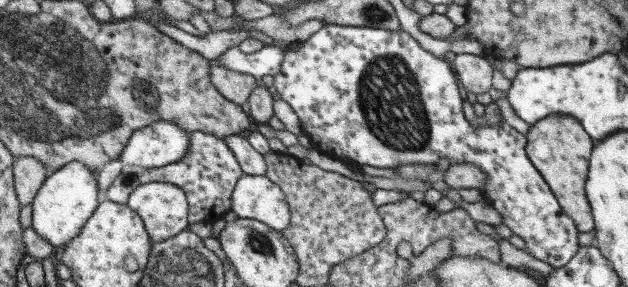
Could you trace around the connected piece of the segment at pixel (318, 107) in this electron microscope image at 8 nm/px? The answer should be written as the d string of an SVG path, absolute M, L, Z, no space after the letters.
M324 24L320 30L317 30L310 38L304 42L295 43L293 49L289 49L284 53L283 61L280 63L280 70L269 80L272 90L280 94L280 98L290 104L294 112L298 115L301 122L303 132L310 138L313 147L324 152L340 161L351 163L354 166L368 165L376 166L376 168L396 168L405 164L431 164L436 165L440 158L448 158L452 163L470 163L475 164L481 171L488 173L488 180L482 192L485 194L486 201L496 208L496 210L504 218L502 224L505 224L512 230L513 234L523 238L526 243L526 251L534 258L539 258L550 266L560 268L570 262L570 259L580 250L578 244L579 230L575 222L561 209L560 203L557 201L555 194L551 191L549 184L542 178L538 169L529 161L525 146L527 138L523 127L517 124L510 117L504 117L502 122L492 127L474 127L472 122L464 117L462 111L462 97L458 89L457 79L454 70L450 66L451 62L446 59L440 59L434 54L426 51L418 41L416 41L409 33L403 29L391 31L367 26L340 26L337 24Z

